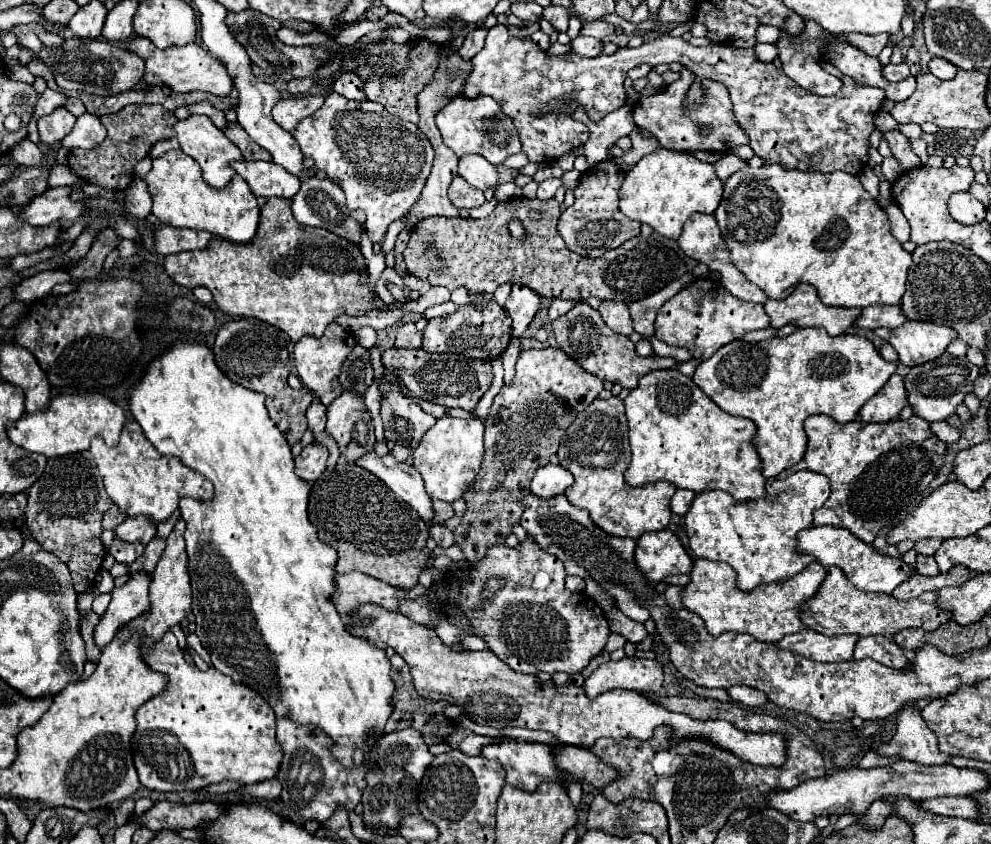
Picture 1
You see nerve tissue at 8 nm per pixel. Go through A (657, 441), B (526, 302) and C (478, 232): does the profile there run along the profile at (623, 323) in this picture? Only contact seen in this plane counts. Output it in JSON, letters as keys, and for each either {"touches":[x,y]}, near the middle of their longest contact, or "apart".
{"A":"apart","B":"apart","C":{"touches":[616,300]}}

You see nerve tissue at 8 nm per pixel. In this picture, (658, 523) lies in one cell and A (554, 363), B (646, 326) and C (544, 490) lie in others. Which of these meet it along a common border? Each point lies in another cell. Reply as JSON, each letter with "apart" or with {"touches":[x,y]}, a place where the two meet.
{"A":{"touches":[572,422]},"B":"apart","C":{"touches":[570,473]}}

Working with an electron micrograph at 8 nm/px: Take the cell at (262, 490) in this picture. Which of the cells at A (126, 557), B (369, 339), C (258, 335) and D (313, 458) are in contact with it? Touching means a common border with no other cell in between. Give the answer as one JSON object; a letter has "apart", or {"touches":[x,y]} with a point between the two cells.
{"A":"apart","B":"apart","C":{"touches":[255,392]},"D":{"touches":[296,473]}}

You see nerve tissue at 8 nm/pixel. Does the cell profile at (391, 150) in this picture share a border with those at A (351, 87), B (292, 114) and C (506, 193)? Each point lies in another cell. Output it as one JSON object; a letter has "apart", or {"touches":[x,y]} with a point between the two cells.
{"A":{"touches":[347,97]},"B":{"touches":[308,116]},"C":"apart"}

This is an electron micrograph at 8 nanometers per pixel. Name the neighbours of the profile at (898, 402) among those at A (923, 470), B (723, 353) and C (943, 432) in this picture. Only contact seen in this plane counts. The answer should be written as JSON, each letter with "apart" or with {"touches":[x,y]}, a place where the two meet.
{"A":{"touches":[876,421]},"B":{"touches":[874,395]},"C":"apart"}

